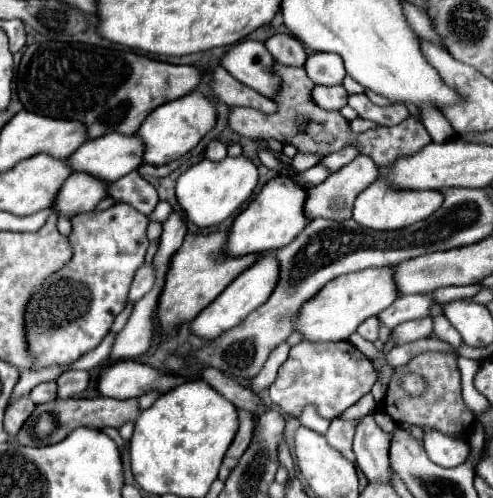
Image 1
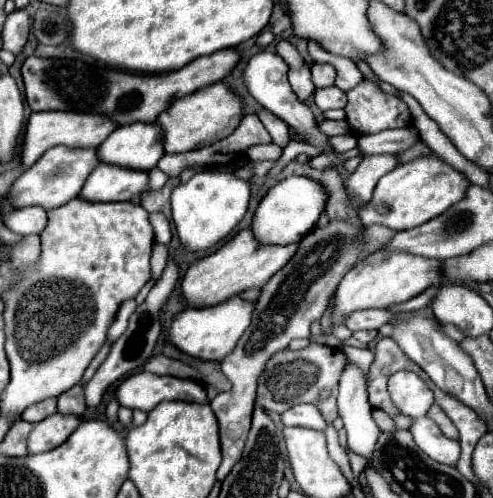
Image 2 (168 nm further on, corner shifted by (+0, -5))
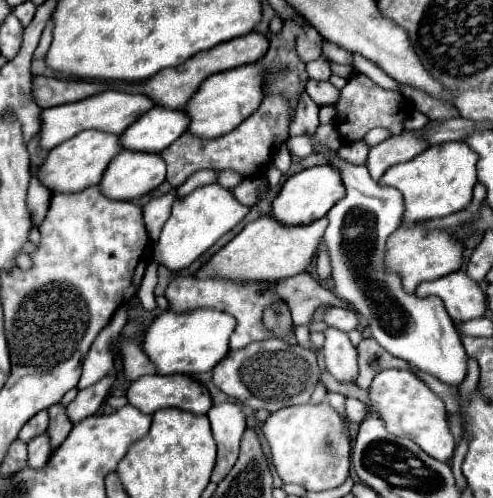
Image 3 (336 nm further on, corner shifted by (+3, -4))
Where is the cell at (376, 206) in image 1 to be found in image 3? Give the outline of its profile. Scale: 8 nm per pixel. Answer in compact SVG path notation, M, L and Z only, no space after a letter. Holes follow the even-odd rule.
M441 142L431 146L427 152L415 156L409 162L391 166L383 176L381 184L393 186L403 194L405 200L405 222L425 222L431 218L443 218L469 206L473 198L473 188L477 184L475 164L477 154L467 142Z

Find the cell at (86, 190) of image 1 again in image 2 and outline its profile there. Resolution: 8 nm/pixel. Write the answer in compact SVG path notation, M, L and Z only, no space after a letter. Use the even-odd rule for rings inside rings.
M98 165L86 179L80 199L92 203L108 203L108 201L128 201L132 195L148 189L148 173L122 171L122 167Z

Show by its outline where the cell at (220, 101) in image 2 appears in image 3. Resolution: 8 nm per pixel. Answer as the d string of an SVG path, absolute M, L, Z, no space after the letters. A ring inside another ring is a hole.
M245 64L209 76L195 92L191 102L187 102L185 106L191 118L191 126L187 132L201 138L217 138L235 130L263 102L263 82L265 82L265 72L257 64Z

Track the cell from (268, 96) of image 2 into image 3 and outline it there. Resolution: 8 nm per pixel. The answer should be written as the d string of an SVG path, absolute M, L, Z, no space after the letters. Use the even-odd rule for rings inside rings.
M321 150L321 154L327 154L329 164L339 168L345 190L347 190L345 198L329 210L329 214L327 214L329 226L323 236L327 252L329 252L329 260L331 260L331 280L335 286L335 294L339 298L343 298L345 302L349 302L353 306L353 310L361 318L367 320L367 328L371 330L373 338L393 356L415 364L419 370L433 374L435 378L439 378L445 384L453 384L453 386L461 384L467 376L467 352L461 346L461 338L453 326L453 320L443 310L443 302L439 302L439 298L435 298L435 296L419 298L415 294L405 292L399 274L385 270L385 244L387 244L387 238L403 222L403 196L399 194L399 190L395 190L391 186L383 186L377 180L373 180L369 176L367 166L357 166L357 164L345 162L335 152Z

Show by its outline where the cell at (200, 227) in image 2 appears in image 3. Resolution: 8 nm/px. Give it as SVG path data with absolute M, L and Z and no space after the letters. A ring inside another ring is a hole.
M209 184L197 188L189 196L175 200L171 218L165 222L159 240L153 246L153 260L159 266L165 266L171 272L179 272L195 262L203 252L207 252L225 232L229 232L235 224L239 224L249 208L239 204L233 194L219 184Z

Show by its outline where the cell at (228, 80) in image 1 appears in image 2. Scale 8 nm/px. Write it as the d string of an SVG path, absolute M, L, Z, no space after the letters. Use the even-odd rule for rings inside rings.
M258 109L258 111L256 111L256 115L260 117L260 121L264 123L264 127L266 127L266 129L268 129L268 133L272 135L272 141L274 141L276 145L280 145L280 147L286 147L286 145L288 145L288 141L290 141L288 125L286 125L280 117L272 115L272 113L270 113L270 111L266 111L266 109Z

